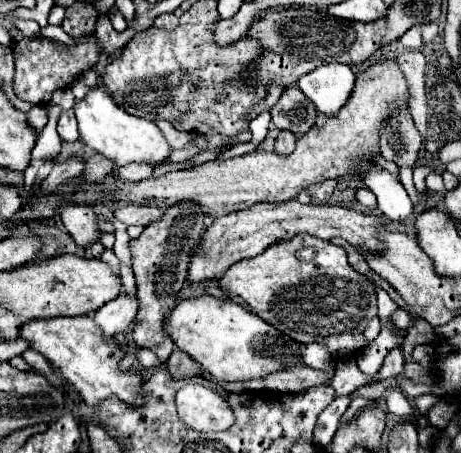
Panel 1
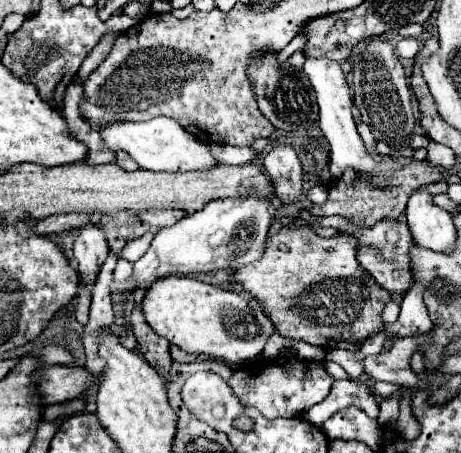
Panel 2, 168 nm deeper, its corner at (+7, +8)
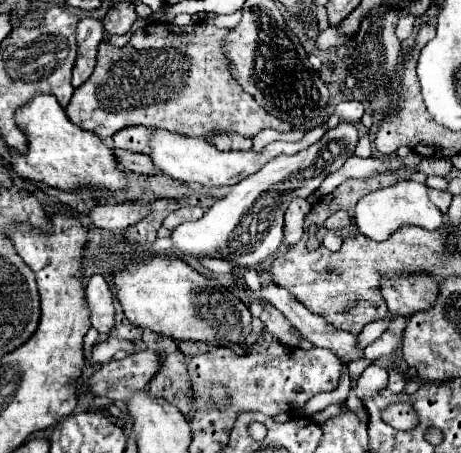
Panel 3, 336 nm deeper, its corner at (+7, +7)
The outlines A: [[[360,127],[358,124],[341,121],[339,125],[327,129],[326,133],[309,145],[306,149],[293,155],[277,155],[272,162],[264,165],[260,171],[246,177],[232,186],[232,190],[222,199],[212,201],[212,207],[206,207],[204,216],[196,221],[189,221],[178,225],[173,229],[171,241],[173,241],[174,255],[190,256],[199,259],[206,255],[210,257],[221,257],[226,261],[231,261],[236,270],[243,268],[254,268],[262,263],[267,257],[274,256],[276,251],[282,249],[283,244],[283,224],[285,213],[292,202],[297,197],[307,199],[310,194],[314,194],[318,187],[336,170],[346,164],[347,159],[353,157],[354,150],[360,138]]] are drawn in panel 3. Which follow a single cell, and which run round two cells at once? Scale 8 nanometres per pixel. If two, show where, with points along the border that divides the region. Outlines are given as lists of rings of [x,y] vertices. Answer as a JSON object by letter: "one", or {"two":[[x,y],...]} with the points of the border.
{"A":"one"}

